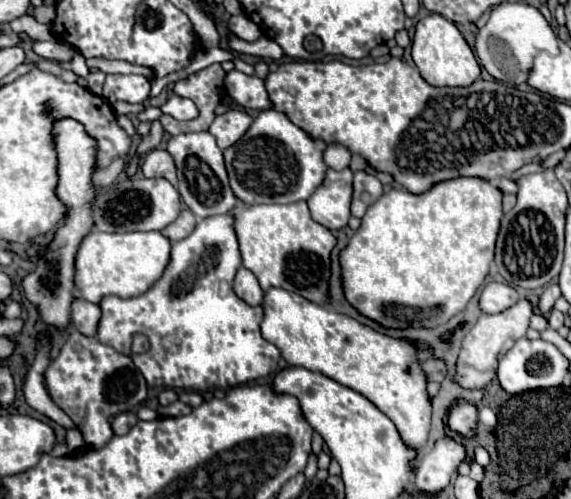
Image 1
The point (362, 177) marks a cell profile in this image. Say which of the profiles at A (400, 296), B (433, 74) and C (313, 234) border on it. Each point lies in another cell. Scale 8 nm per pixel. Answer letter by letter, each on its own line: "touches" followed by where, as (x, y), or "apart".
A: touches (373, 203)
B: apart
C: apart

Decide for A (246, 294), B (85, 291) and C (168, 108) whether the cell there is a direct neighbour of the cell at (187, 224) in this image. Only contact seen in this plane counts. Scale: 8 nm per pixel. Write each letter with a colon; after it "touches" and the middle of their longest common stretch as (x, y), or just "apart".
A: apart
B: touches (166, 237)
C: apart

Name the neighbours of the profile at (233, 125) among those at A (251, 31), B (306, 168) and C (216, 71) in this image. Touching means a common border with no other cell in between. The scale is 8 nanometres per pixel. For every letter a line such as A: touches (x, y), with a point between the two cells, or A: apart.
A: apart
B: touches (241, 136)
C: touches (211, 122)

